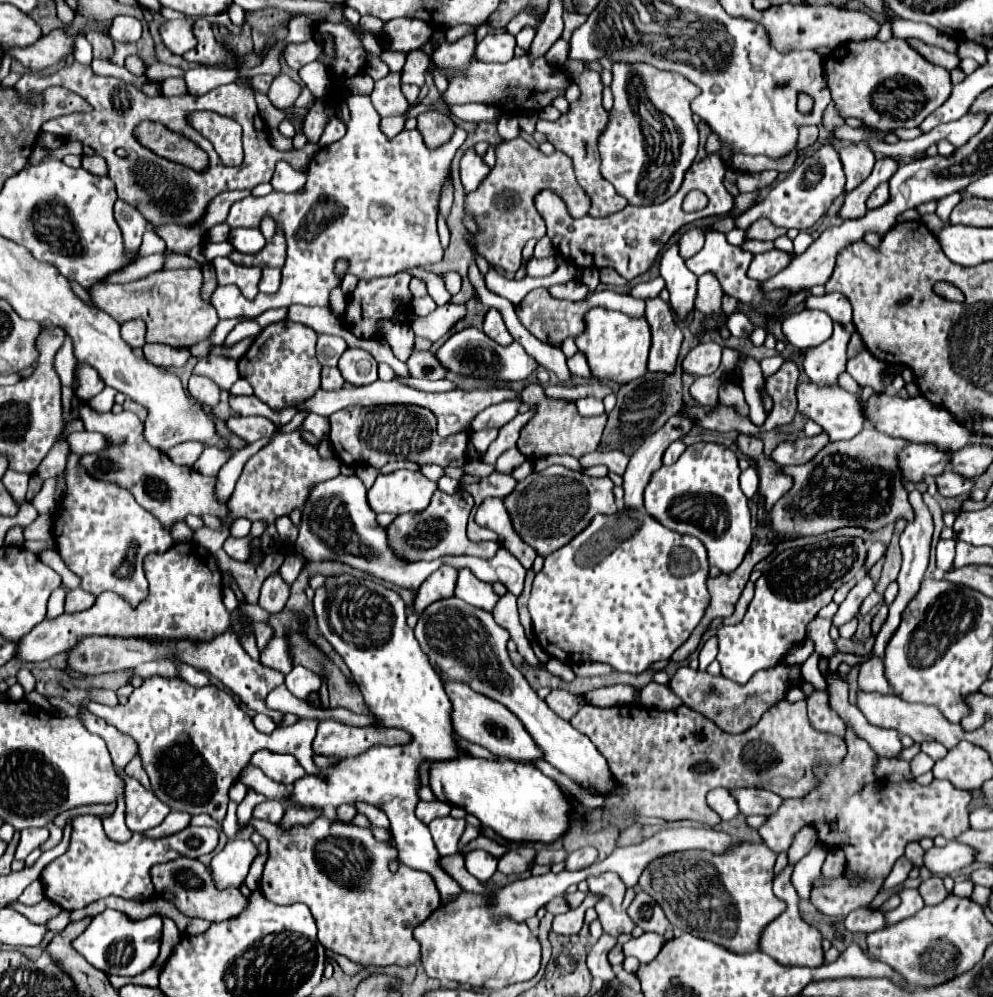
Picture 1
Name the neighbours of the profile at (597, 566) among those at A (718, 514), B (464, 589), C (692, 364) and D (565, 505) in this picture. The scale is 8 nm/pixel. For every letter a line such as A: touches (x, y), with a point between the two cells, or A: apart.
A: touches (679, 532)
B: apart
C: apart
D: touches (581, 531)

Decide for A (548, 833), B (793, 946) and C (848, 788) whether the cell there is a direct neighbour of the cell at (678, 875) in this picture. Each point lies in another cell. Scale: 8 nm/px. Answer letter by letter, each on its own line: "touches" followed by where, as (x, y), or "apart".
A: apart
B: touches (776, 916)
C: touches (770, 848)

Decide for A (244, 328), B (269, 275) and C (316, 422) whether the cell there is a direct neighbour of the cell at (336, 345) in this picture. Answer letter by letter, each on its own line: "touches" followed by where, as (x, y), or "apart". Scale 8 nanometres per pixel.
A: apart
B: apart
C: apart

